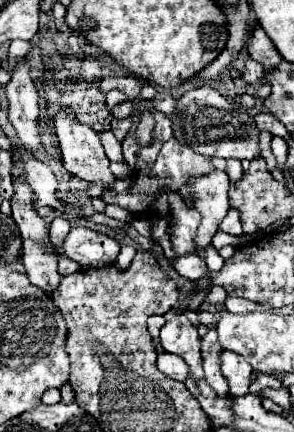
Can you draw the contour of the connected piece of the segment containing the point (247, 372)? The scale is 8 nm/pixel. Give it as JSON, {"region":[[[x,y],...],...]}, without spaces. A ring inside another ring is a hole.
{"region":[[[222,351],[220,365],[222,365],[222,373],[224,373],[228,387],[230,387],[230,395],[232,397],[246,395],[248,387],[250,387],[250,375],[252,375],[250,363],[246,363],[246,359],[238,357],[236,353]]]}

